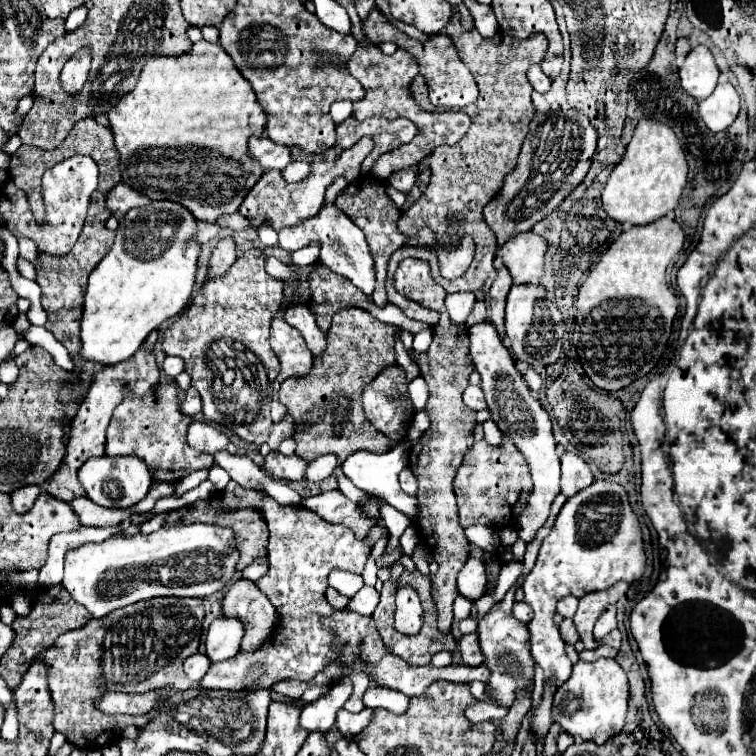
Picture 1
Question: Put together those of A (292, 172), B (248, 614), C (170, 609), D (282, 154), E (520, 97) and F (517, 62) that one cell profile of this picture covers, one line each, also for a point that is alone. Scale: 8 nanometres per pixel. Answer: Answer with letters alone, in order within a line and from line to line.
A
B
C
D
E F

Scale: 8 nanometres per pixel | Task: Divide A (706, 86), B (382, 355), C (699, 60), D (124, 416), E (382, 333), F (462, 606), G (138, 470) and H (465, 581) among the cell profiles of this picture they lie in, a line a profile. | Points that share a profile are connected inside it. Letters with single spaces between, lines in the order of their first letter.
A C
B E
D
F
G
H

